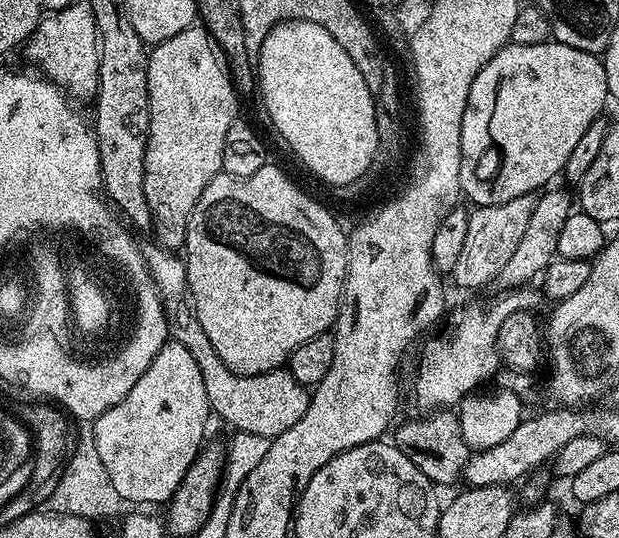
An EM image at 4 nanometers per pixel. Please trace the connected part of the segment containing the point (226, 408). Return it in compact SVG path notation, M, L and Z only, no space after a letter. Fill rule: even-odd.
M143 240L140 248L144 263L162 300L170 332L169 340L180 343L180 347L185 347L192 359L196 359L196 367L200 367L200 375L204 379L204 391L208 395L211 414L227 421L232 427L231 430L248 435L264 435L273 439L288 431L288 427L292 427L292 423L297 423L300 415L308 411L311 390L301 385L286 367L260 375L240 375L229 369L220 359L220 355L216 355L216 347L212 347L204 327L200 327L200 319L196 319L185 260L153 240L150 241Z

